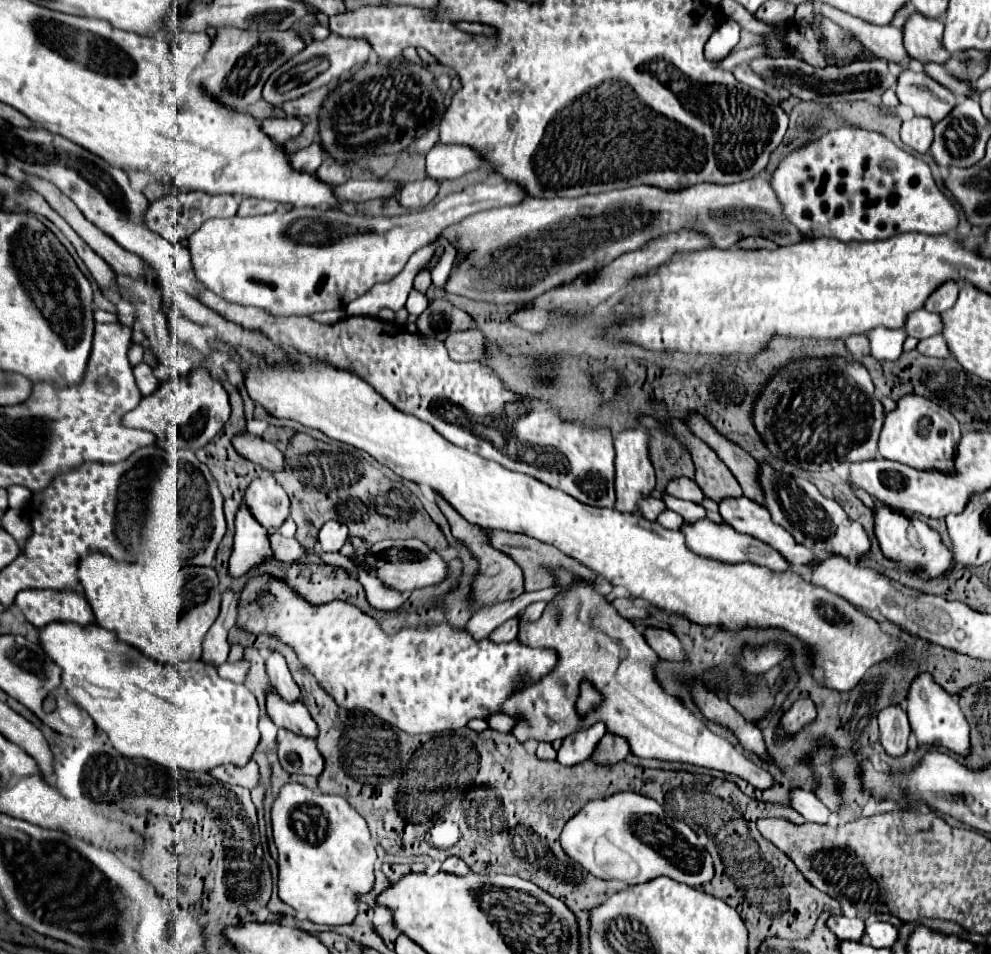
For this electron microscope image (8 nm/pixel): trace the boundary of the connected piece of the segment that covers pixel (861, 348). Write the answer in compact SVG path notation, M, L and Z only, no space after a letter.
M852 335L850 339L846 339L846 347L856 359L860 359L862 355L870 355L870 343L866 335Z

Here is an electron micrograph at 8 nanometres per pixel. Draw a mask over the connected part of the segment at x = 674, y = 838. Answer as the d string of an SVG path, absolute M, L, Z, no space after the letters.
M616 793L608 799L596 799L590 801L576 817L572 817L560 835L562 849L568 853L568 857L576 863L580 863L586 871L600 879L616 879L628 885L638 885L652 881L656 877L670 877L678 883L686 883L692 887L702 887L714 877L712 857L710 853L700 845L696 833L682 821L670 817L654 799L638 795L638 793Z

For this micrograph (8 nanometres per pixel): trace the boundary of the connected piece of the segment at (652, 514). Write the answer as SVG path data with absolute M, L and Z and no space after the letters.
M648 497L648 499L642 499L640 501L640 511L642 511L642 517L646 517L648 521L656 521L658 515L666 509L664 501L660 499L654 499L654 497Z

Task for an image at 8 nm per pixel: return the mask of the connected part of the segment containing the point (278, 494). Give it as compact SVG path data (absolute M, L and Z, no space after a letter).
M268 475L266 479L256 479L246 489L244 505L252 511L252 517L256 517L258 523L262 523L266 529L280 527L288 519L290 499L286 491Z

